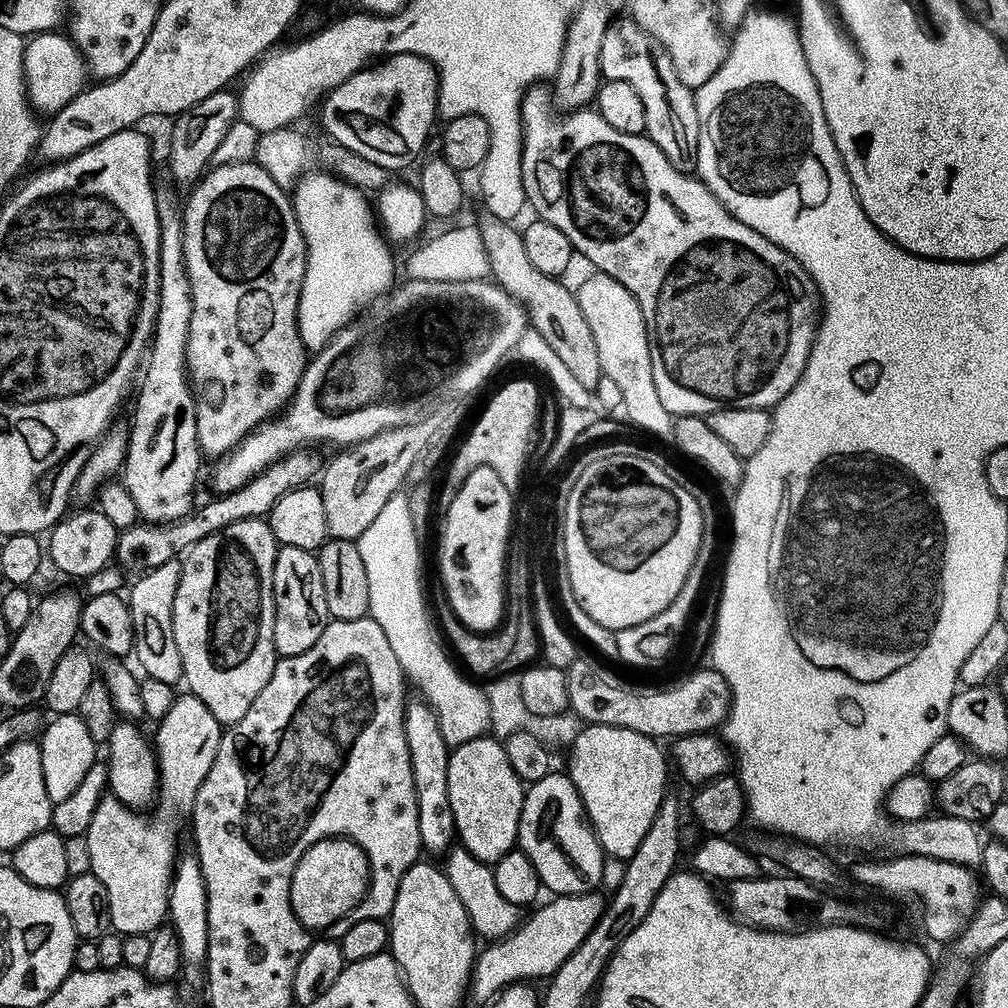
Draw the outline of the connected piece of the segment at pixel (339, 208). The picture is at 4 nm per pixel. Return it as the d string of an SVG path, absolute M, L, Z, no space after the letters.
M309 170L305 172L304 175L296 181L294 191L290 196L292 208L296 212L296 221L300 227L300 233L304 235L304 246L308 250L308 261L304 267L304 281L300 287L300 304L296 308L296 329L300 331L300 340L304 343L305 349L308 350L319 350L323 348L341 328L345 328L347 324L357 319L358 313L361 310L367 309L369 305L385 295L385 293L393 287L394 281L392 281L392 279L396 276L396 264L392 261L391 250L388 249L388 247L390 247L389 241L385 239L381 229L378 227L378 220L374 215L373 205L370 203L370 200L368 204L367 198L364 197L367 195L365 195L361 189L346 183L345 180L340 179L339 176L333 174L331 171L323 171L324 172L315 172L315 170Z

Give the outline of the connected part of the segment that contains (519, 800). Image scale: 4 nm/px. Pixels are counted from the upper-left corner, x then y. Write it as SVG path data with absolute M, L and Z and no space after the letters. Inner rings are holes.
M492 734L457 744L448 757L448 797L456 823L455 835L463 851L476 860L495 862L517 847L518 826L524 806L525 785L514 774L510 758Z

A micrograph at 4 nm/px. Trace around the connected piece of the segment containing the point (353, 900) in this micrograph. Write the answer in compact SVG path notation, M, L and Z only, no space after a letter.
M328 837L319 840L305 850L302 858L295 864L295 870L292 871L289 890L292 913L301 927L326 928L356 910L367 895L368 883L368 859L356 843L344 837Z

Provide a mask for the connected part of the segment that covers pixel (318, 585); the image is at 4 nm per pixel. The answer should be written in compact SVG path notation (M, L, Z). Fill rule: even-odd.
M298 546L277 547L274 558L274 646L277 657L297 656L310 650L310 646L322 638L322 630L329 619L317 553Z

